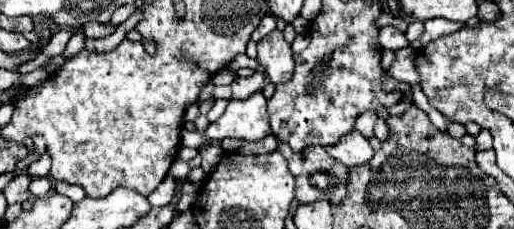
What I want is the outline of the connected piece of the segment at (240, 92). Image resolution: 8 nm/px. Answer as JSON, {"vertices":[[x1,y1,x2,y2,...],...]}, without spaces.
{"vertices":[[253,73,251,77,247,77,247,79,235,79,233,83,231,83,231,89,233,89,233,99,247,99,247,97,251,97,253,93,257,93,257,91,261,91,265,87,265,75,263,73]]}

